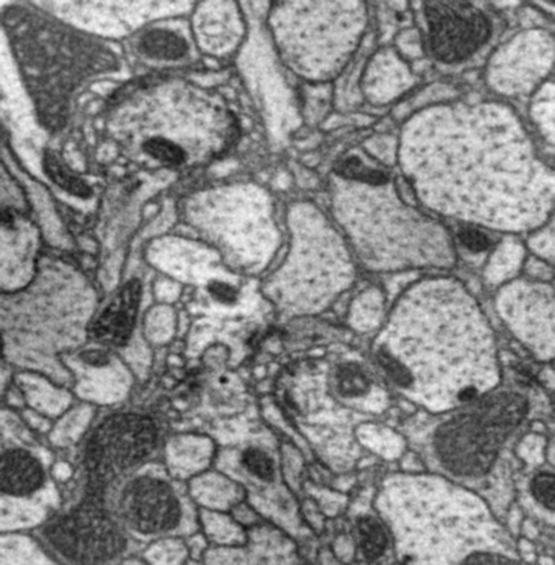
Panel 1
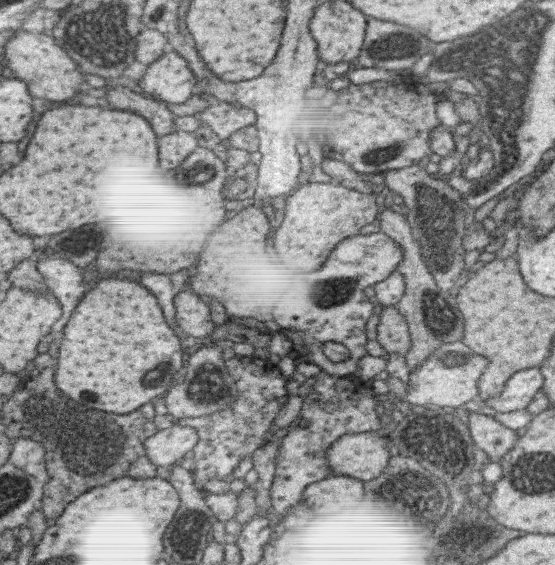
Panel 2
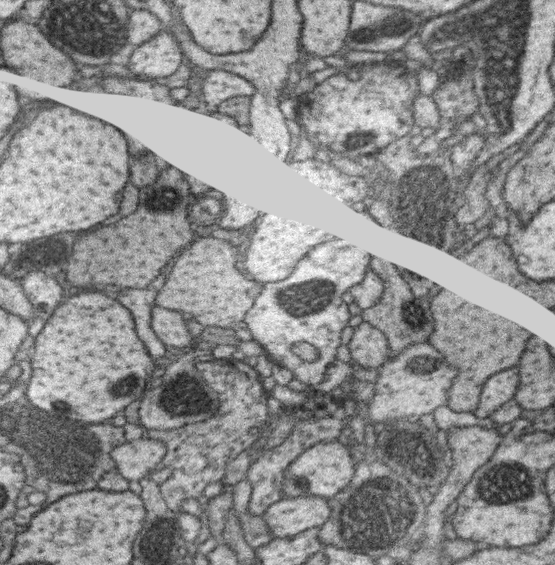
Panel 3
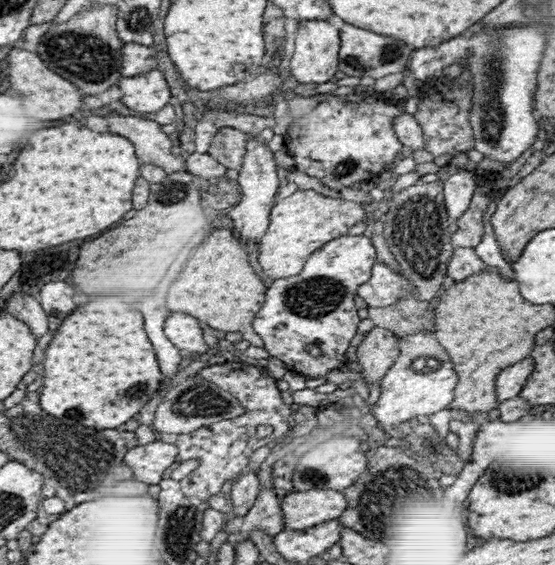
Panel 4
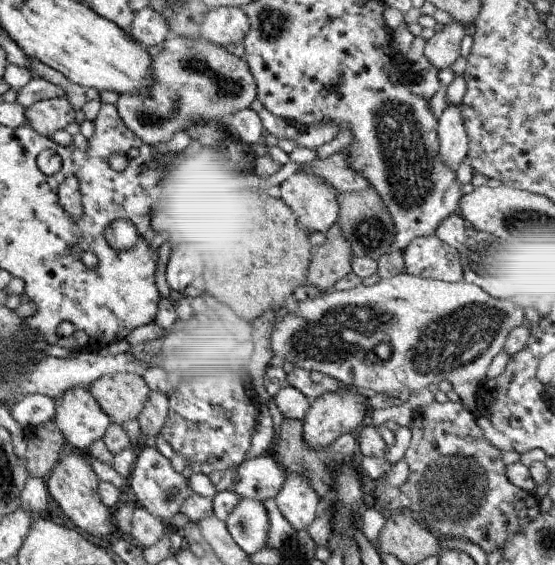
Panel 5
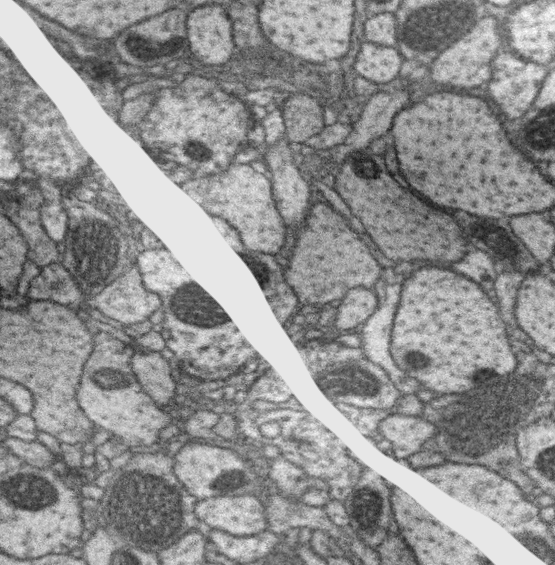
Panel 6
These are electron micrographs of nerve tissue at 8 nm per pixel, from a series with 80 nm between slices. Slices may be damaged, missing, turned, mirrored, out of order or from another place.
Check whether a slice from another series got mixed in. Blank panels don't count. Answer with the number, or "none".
5

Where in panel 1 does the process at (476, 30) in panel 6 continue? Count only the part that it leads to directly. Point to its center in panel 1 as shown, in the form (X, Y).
(514, 68)

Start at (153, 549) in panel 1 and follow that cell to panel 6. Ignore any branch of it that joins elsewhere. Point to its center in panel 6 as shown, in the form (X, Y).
(185, 556)

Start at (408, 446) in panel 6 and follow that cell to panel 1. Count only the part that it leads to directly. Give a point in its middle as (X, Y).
(373, 438)

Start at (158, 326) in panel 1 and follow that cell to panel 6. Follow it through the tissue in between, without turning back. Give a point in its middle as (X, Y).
(153, 372)

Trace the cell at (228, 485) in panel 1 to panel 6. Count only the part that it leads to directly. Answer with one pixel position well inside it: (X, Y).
(243, 515)

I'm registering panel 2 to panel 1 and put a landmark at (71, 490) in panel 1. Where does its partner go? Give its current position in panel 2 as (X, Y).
(483, 490)

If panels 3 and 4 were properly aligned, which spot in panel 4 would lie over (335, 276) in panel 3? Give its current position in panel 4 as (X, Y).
(342, 276)

